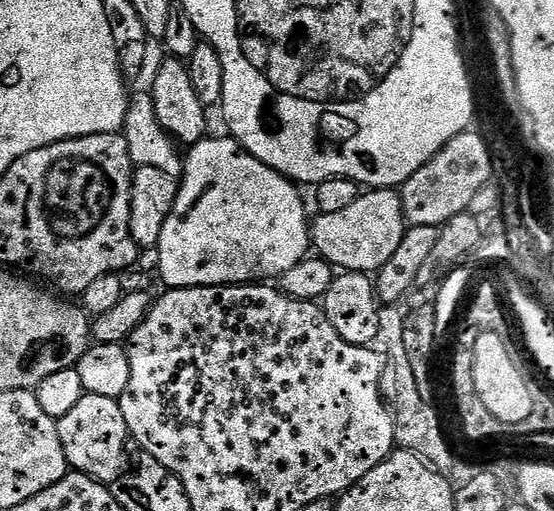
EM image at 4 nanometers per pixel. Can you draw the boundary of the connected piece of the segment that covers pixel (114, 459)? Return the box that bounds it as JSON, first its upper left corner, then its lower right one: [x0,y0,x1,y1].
[57,393,129,485]

